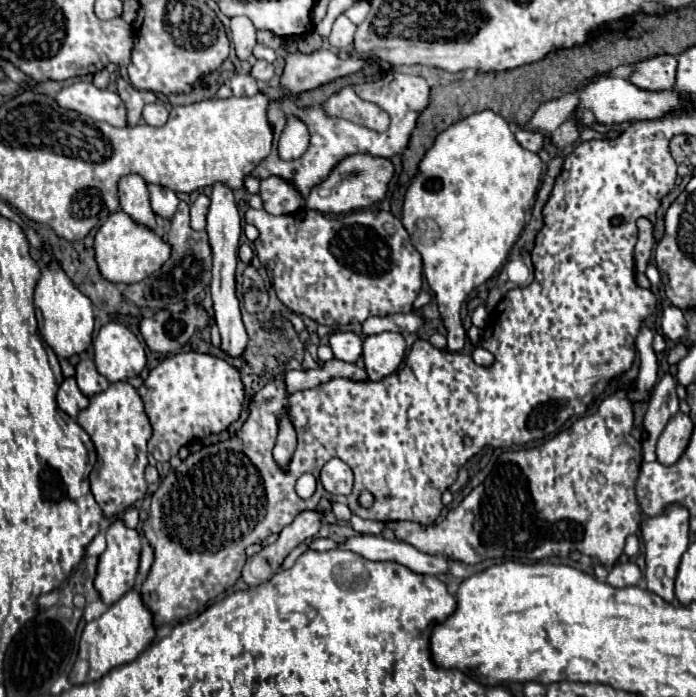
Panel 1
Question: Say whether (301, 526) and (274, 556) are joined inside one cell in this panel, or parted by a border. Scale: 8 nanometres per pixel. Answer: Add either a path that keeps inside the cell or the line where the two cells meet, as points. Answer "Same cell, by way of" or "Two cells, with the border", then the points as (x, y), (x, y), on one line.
Same cell, by way of (284, 541)

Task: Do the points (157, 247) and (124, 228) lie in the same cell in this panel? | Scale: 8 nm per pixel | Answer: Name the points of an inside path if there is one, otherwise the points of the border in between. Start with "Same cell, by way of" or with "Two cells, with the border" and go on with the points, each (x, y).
Same cell, by way of (145, 250), (118, 239)

